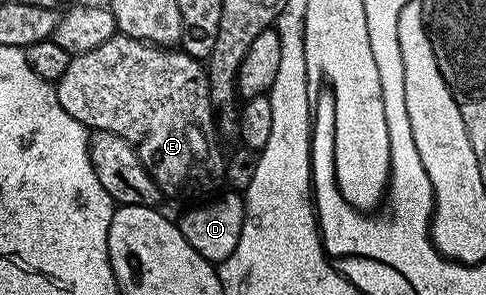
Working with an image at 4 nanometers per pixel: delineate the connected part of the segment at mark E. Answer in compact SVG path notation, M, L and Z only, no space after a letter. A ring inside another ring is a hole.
M117 32L115 37L106 39L106 43L102 43L102 47L94 47L85 53L77 53L72 58L72 62L66 67L66 71L62 74L62 79L54 82L54 88L58 95L58 103L62 103L62 107L70 115L74 115L74 119L78 119L78 123L82 123L90 131L101 129L102 131L114 131L114 135L122 135L122 139L126 139L126 143L130 143L134 147L134 151L138 155L138 159L142 159L142 163L146 167L146 171L150 171L150 175L154 179L154 183L158 183L161 194L172 197L192 197L195 193L204 193L207 189L212 189L222 177L222 153L220 157L220 149L216 146L216 125L212 122L212 112L214 106L210 99L210 87L208 86L208 70L197 58L191 57L189 53L184 52L179 47L165 47L162 45L151 45L148 41L139 41L126 34Z

